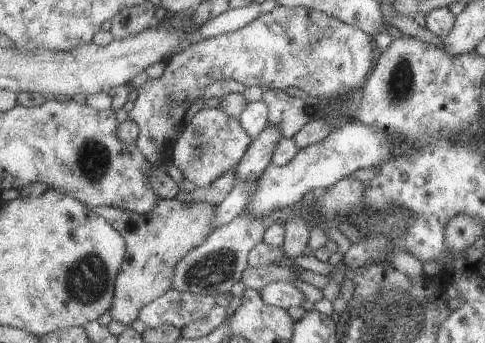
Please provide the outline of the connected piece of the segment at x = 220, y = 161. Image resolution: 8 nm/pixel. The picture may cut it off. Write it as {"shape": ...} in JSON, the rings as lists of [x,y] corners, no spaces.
{"shape":[[[204,107],[183,126],[178,140],[174,142],[171,164],[180,170],[186,180],[196,187],[203,187],[236,166],[244,156],[250,141],[252,139],[237,117],[228,118],[225,111],[218,107]]]}

